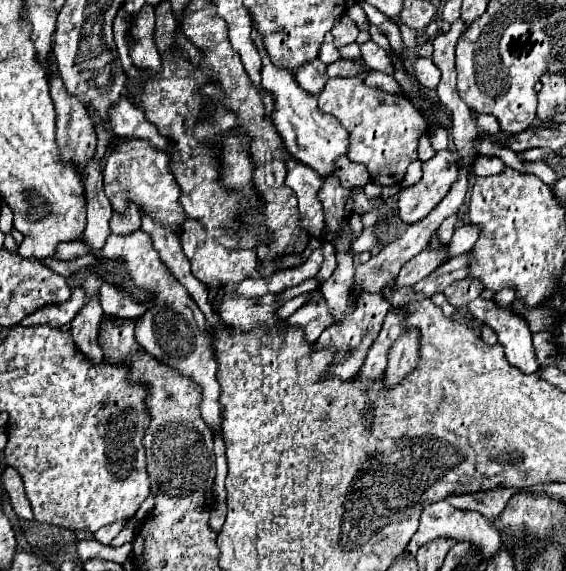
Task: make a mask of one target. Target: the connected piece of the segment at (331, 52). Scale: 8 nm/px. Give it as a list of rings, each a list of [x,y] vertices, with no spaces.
[[[323,43],[323,47],[319,49],[319,59],[321,59],[325,65],[337,61],[339,57],[341,57],[341,55],[339,55],[339,51],[337,51],[337,47],[335,47],[333,43]]]

